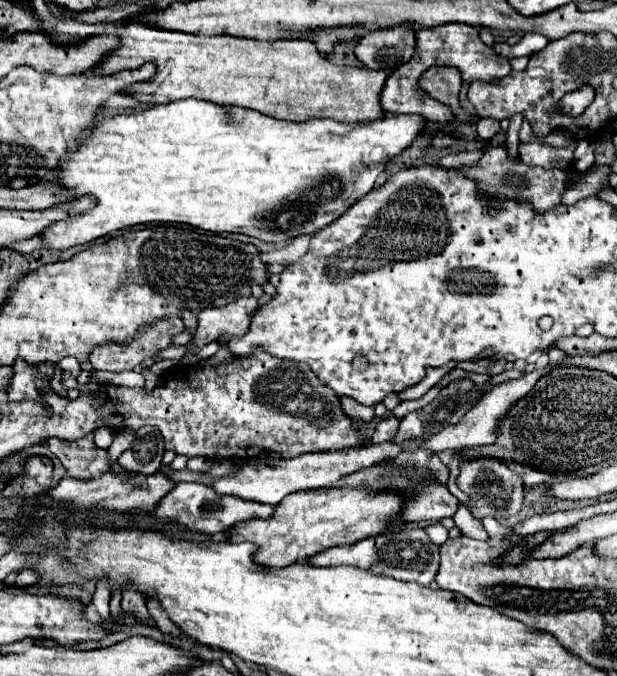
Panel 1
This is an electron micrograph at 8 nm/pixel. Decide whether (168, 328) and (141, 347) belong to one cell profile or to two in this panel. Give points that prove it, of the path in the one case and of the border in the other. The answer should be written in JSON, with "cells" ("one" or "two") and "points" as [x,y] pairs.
{"cells":"one","points":[[152,332]]}

